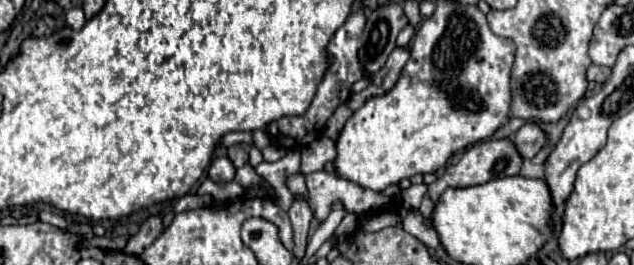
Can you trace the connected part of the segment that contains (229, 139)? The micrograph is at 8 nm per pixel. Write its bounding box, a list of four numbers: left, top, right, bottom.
[219,132,251,148]

